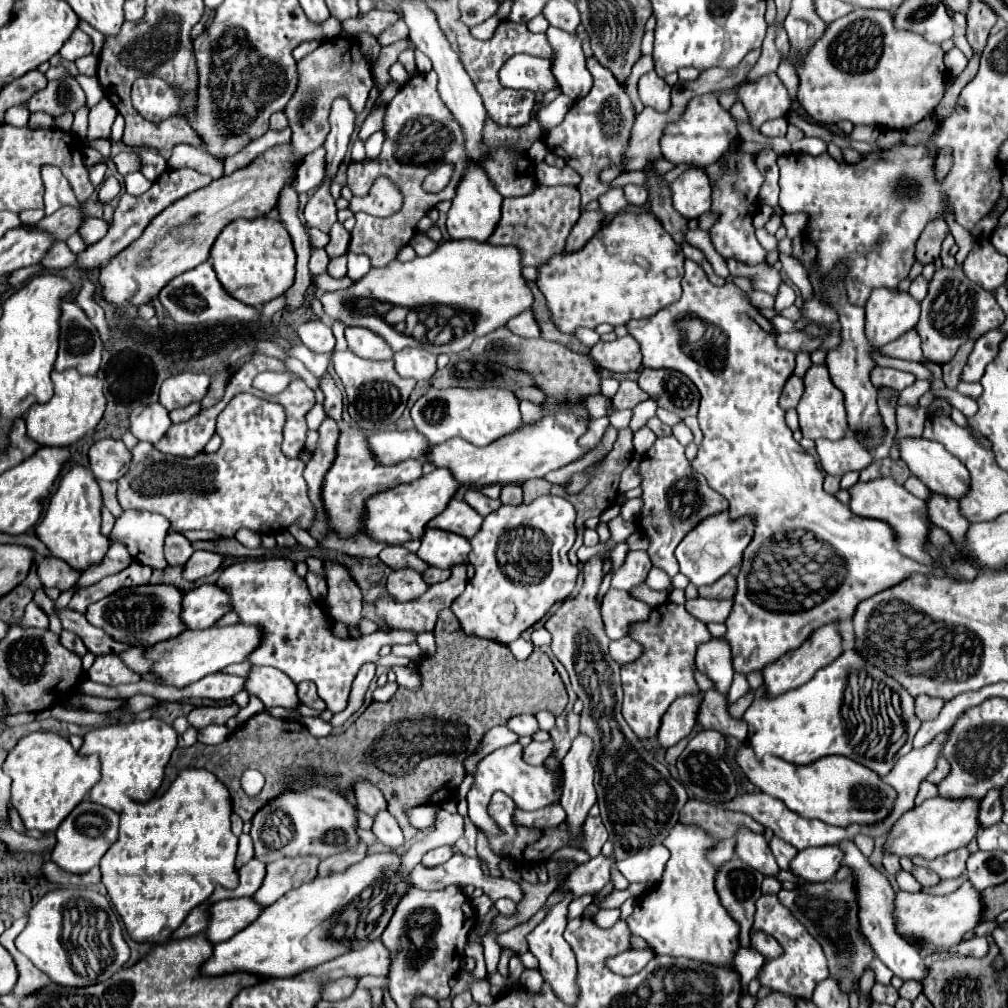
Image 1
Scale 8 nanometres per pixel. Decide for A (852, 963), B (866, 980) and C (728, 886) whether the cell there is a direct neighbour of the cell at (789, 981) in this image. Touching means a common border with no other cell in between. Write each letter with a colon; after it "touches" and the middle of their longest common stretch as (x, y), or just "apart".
A: touches (807, 931)
B: apart
C: touches (754, 912)

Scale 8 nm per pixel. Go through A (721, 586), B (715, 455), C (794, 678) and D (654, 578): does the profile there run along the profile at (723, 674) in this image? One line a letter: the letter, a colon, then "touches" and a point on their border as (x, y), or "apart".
A: apart
B: touches (730, 653)
C: apart
D: apart

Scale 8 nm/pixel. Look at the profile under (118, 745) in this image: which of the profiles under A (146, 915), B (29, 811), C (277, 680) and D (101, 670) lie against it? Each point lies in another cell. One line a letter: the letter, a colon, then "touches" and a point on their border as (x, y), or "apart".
A: touches (135, 800)
B: touches (100, 767)
C: apart
D: apart

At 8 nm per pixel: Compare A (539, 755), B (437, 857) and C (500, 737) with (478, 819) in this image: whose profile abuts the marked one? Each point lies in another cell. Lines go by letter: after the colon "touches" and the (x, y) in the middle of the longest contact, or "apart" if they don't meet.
A: touches (527, 761)
B: apart
C: touches (492, 752)

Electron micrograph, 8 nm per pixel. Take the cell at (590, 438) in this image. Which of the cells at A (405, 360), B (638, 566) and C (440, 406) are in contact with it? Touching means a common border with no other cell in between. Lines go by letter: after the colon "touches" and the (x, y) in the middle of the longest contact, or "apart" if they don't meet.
A: apart
B: apart
C: apart

